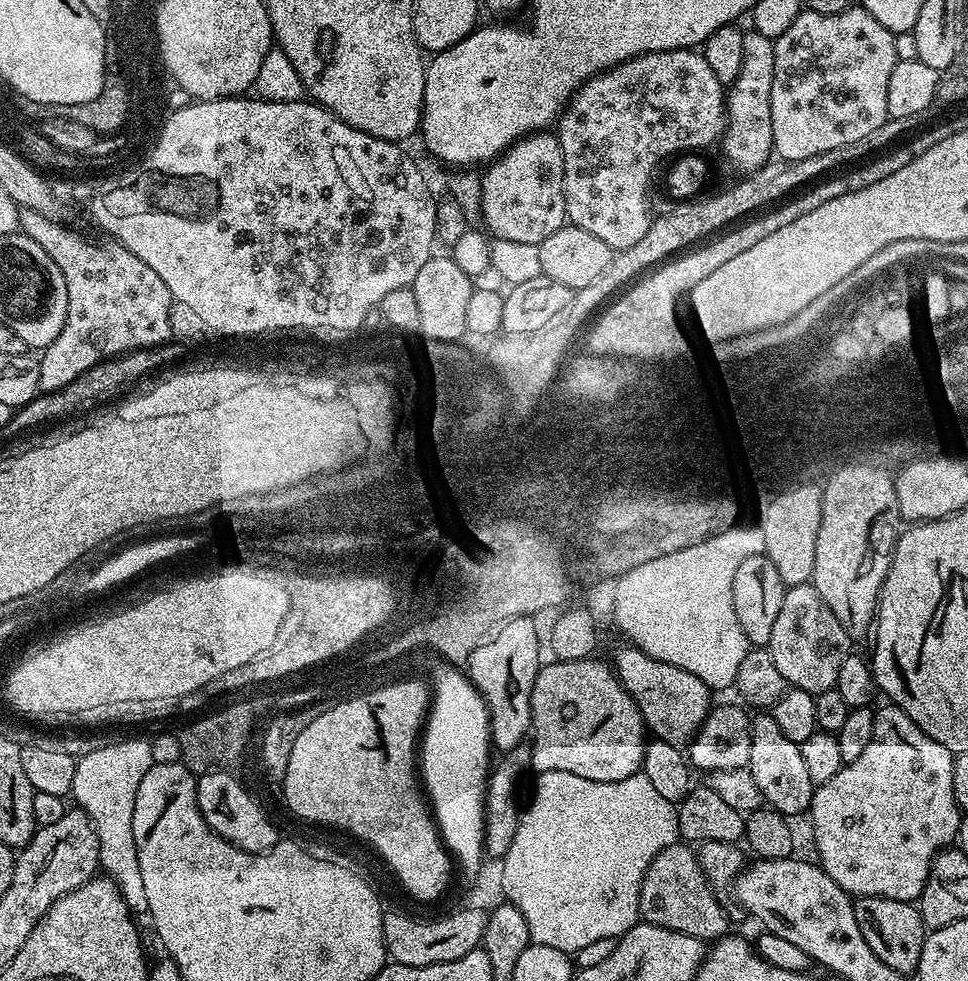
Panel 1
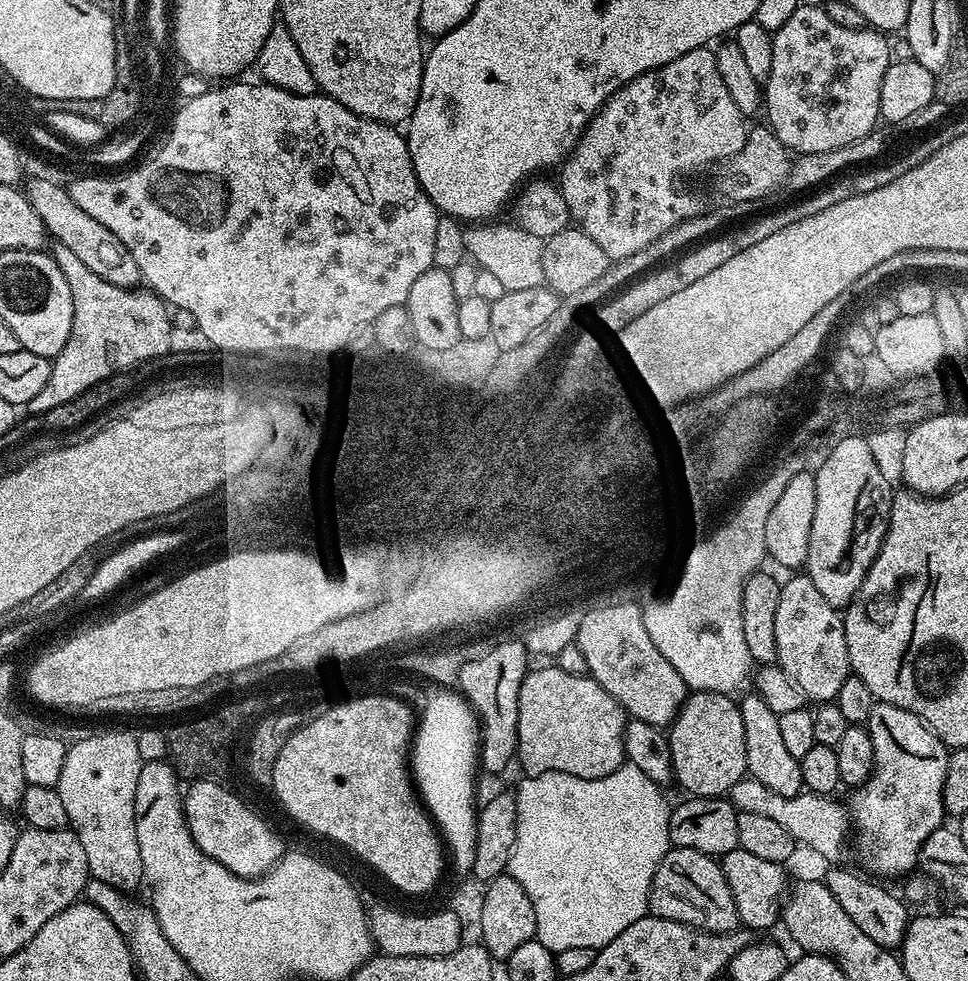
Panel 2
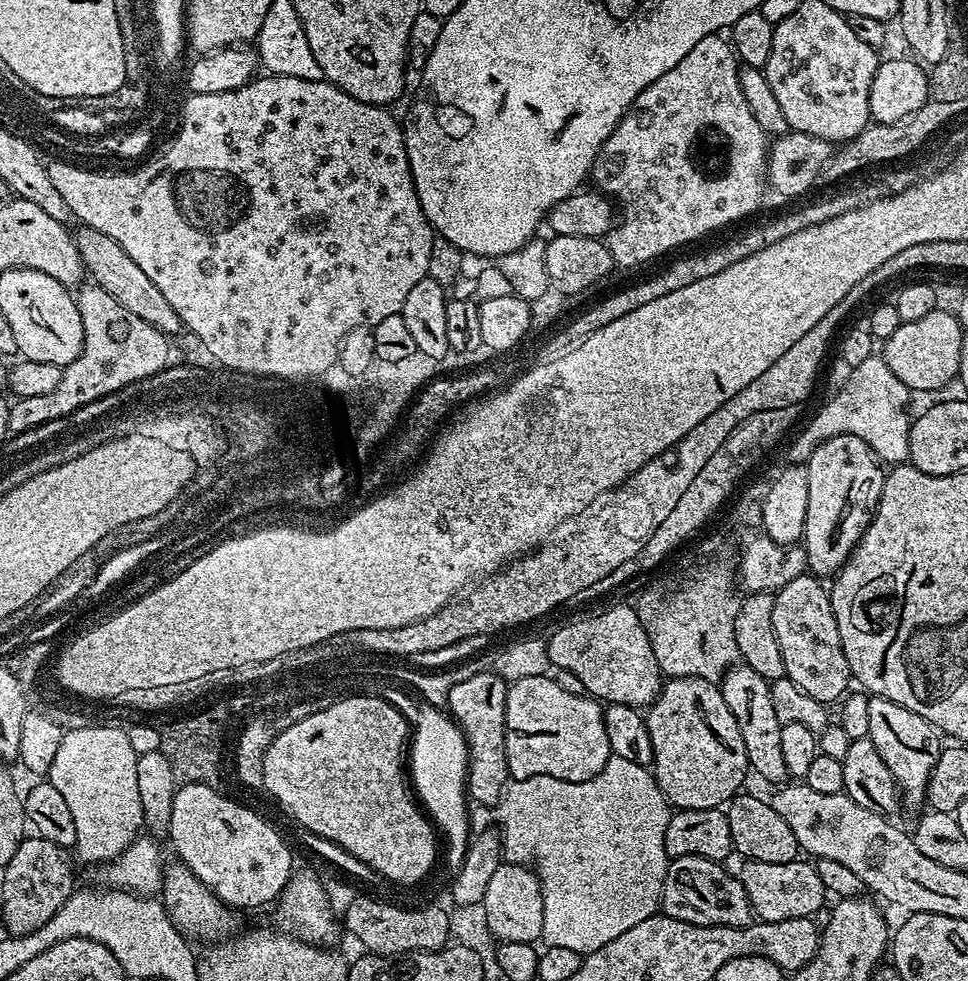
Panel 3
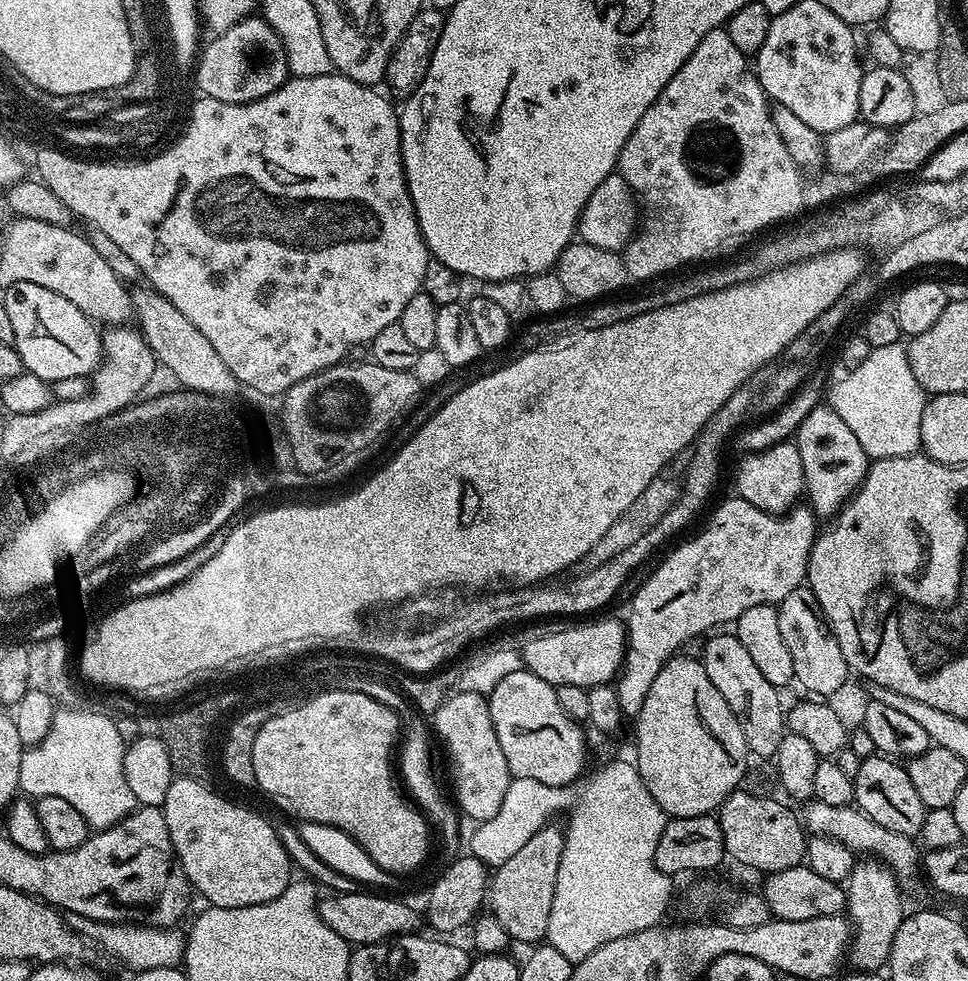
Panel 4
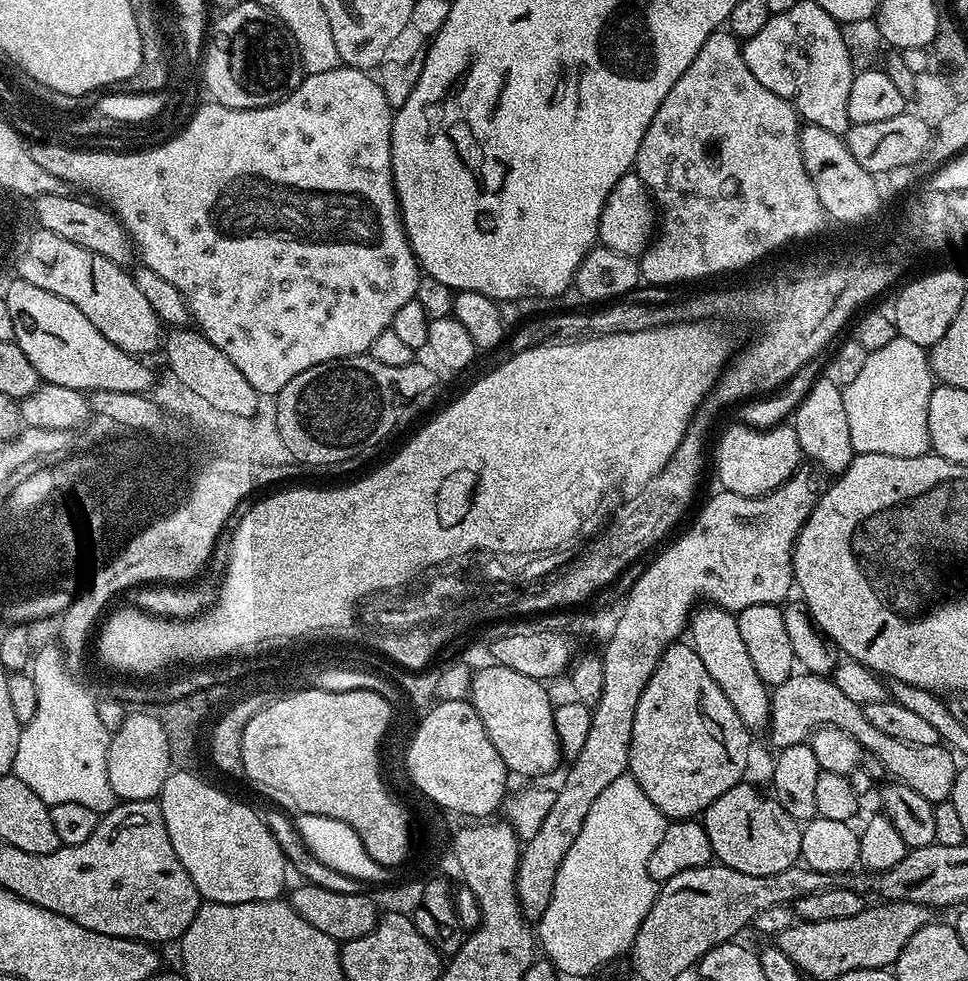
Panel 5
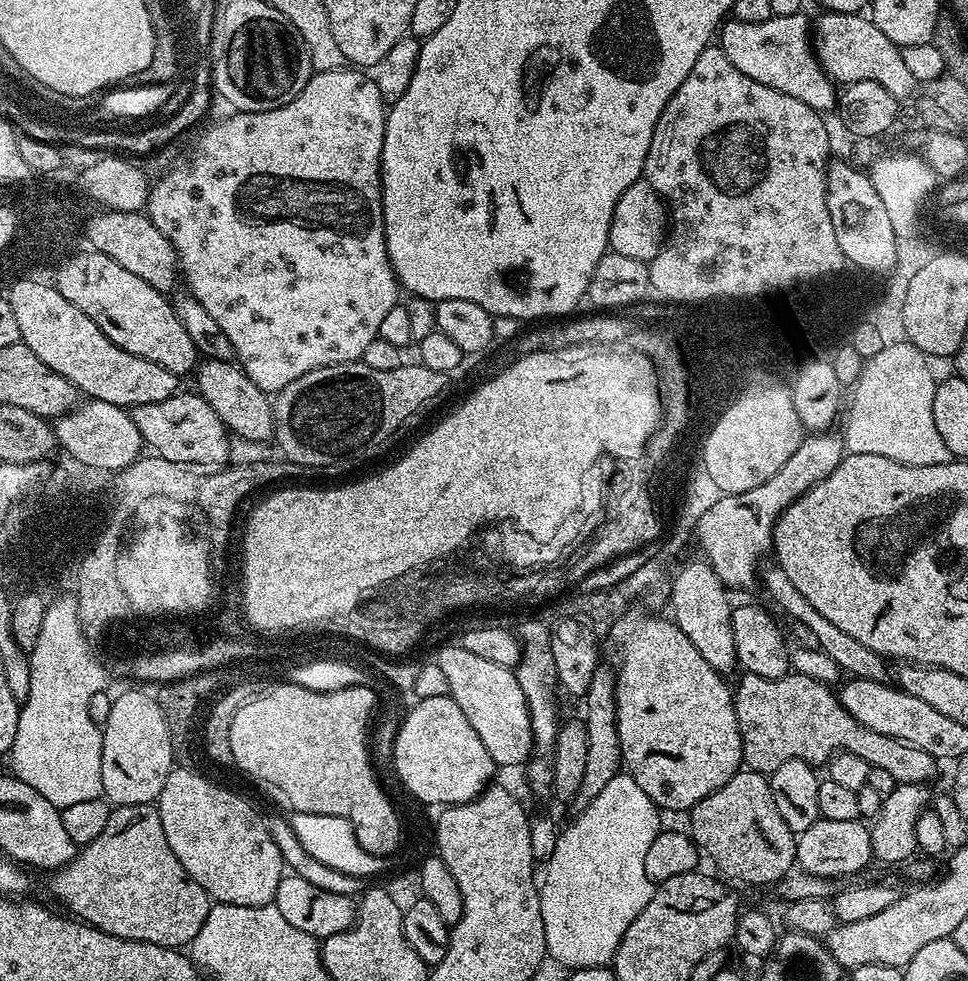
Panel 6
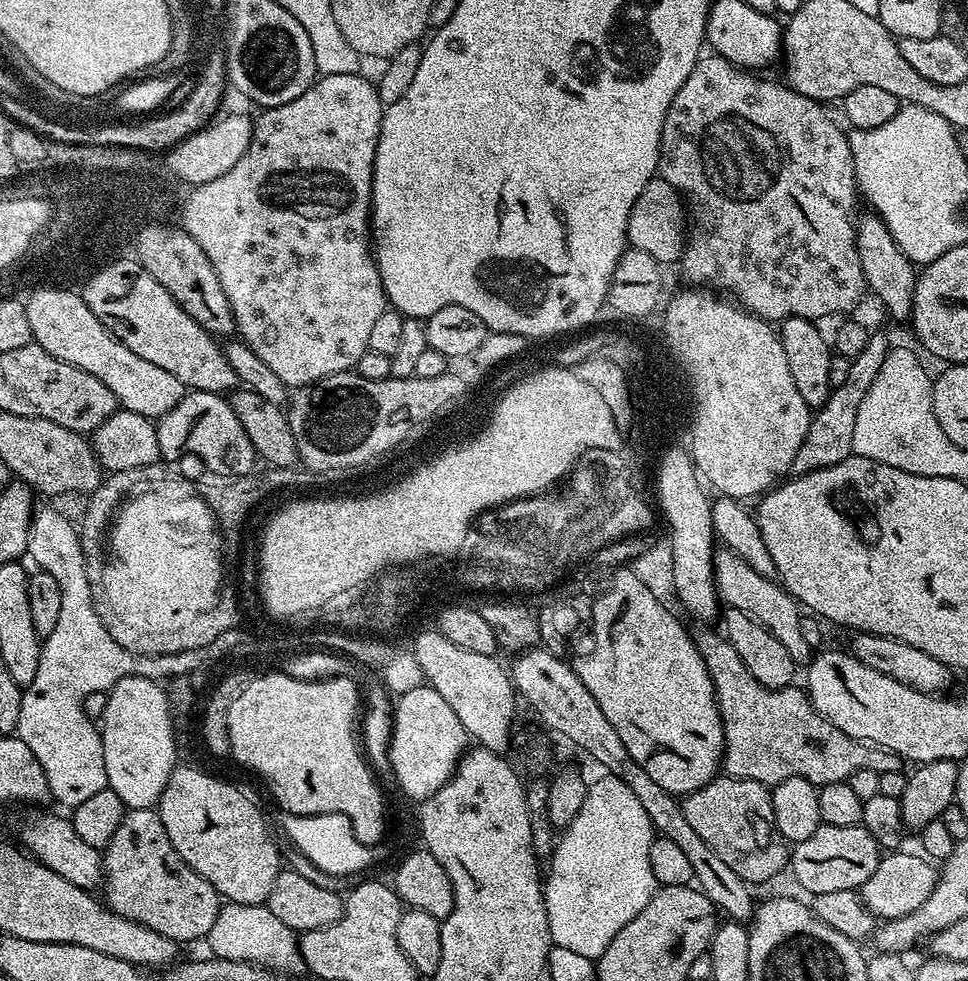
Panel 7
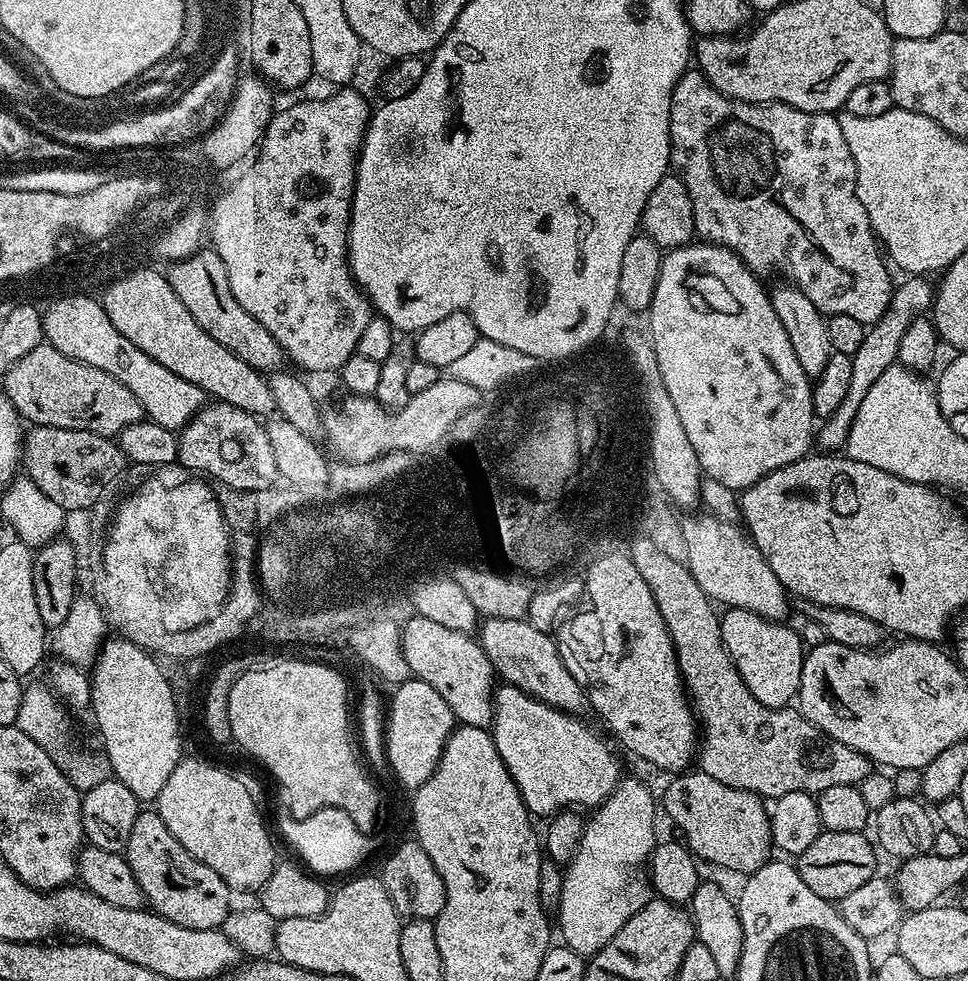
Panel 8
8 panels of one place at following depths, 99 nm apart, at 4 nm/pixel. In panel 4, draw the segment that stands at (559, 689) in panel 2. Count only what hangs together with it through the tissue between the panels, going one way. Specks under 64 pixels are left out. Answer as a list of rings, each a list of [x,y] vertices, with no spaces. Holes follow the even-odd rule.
[[[523,670],[507,675],[487,698],[490,718],[494,718],[494,734],[498,734],[506,766],[510,766],[513,777],[534,778],[534,782],[546,782],[546,786],[555,788],[572,786],[584,768],[588,744],[580,729],[583,727],[558,706],[555,687]]]

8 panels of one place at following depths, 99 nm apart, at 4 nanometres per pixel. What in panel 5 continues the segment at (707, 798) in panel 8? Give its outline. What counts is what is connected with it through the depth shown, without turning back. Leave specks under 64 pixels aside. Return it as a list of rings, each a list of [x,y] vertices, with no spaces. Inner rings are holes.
[[[748,782],[736,784],[702,813],[706,838],[710,838],[713,857],[727,868],[742,874],[769,876],[793,867],[800,860],[801,825],[782,810],[771,795],[763,796]]]

